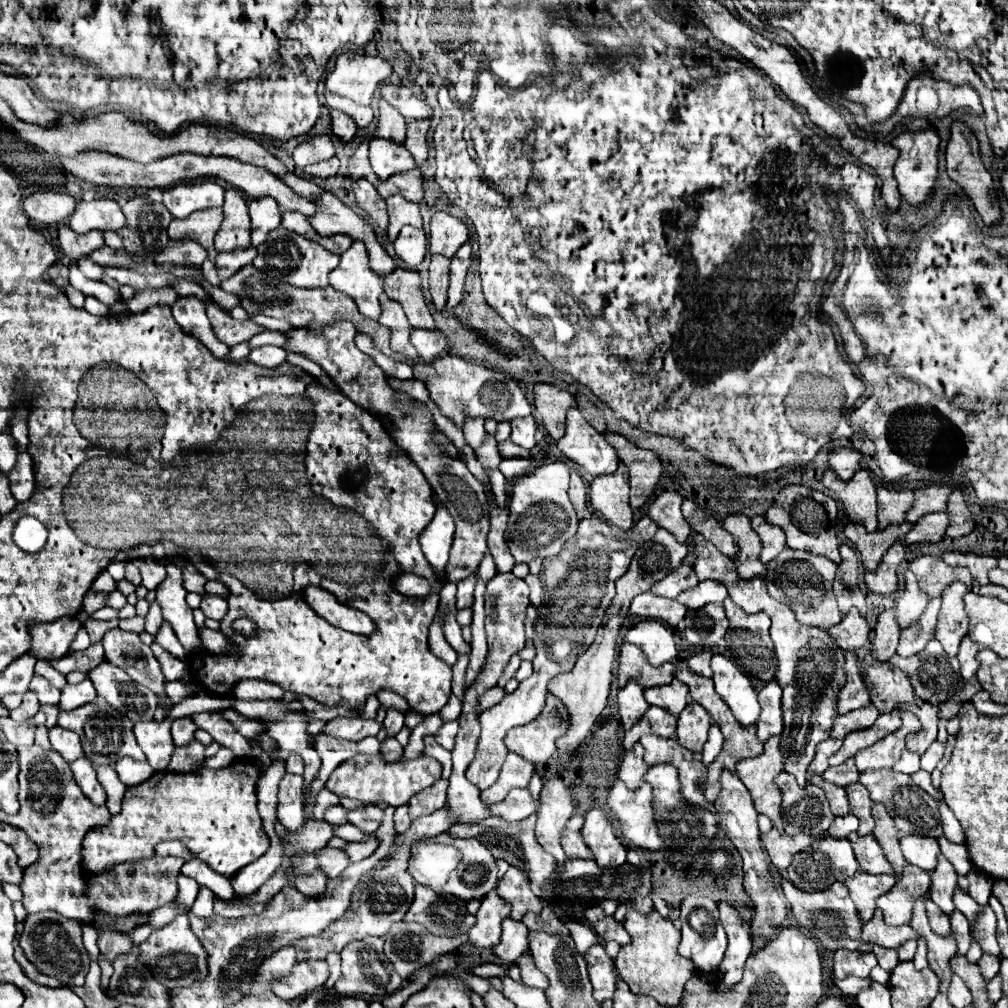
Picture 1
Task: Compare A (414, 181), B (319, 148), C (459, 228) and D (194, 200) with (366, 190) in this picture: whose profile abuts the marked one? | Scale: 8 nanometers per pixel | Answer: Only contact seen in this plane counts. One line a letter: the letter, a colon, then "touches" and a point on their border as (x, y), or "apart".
A: touches (379, 192)
B: apart
C: apart
D: apart

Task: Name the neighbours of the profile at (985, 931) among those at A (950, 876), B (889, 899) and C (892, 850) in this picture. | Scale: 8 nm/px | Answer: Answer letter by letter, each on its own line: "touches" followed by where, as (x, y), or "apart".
A: apart
B: apart
C: apart

